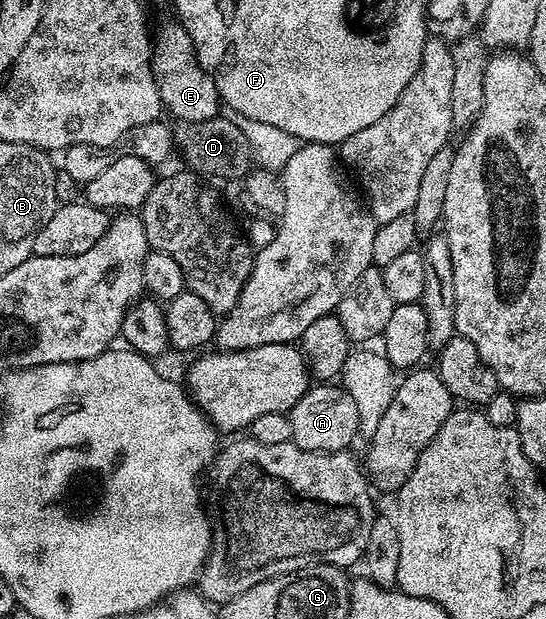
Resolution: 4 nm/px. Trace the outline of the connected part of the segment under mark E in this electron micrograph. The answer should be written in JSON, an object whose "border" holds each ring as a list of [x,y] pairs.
{"border":[[[170,19],[161,30],[156,30],[151,41],[151,60],[155,87],[159,87],[161,108],[170,113],[174,122],[203,123],[207,119],[218,116],[223,102],[211,75],[203,71],[197,58],[195,43],[191,35],[182,27],[180,21]]]}

